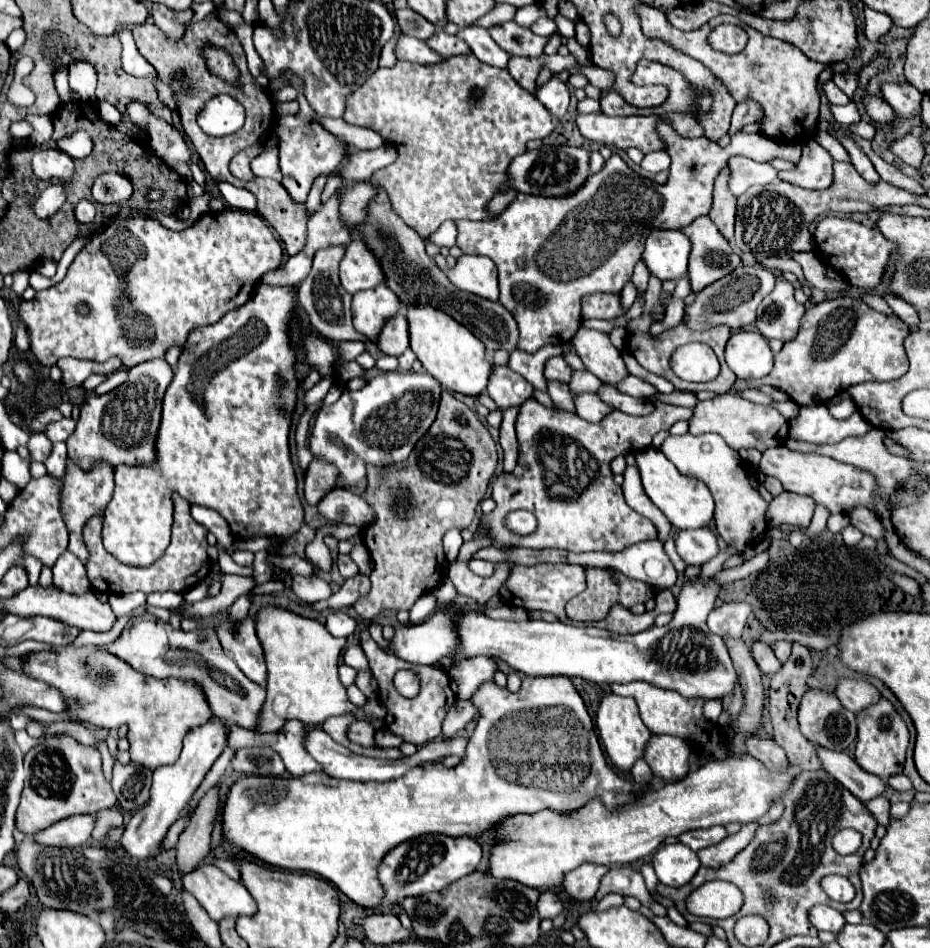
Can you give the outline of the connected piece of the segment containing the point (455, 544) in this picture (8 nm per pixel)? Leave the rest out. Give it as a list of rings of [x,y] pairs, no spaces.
[[[458,529],[448,531],[448,533],[444,535],[444,551],[446,551],[446,557],[448,557],[450,561],[454,561],[454,559],[458,557],[458,549],[460,549],[462,543],[464,543],[464,541],[462,541]]]

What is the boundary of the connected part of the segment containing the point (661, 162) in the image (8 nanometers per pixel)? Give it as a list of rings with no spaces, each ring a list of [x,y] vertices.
[[[654,151],[654,153],[648,153],[640,165],[642,165],[642,169],[646,169],[650,173],[660,173],[670,167],[670,155],[666,151]]]

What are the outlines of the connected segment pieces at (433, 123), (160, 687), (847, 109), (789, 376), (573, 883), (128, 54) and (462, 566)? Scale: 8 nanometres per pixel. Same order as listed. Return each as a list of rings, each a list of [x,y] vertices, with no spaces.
[[[472,53],[452,55],[434,65],[398,59],[394,67],[380,67],[372,79],[348,97],[344,119],[350,125],[374,129],[398,149],[398,161],[376,171],[372,183],[388,191],[396,213],[422,239],[428,239],[448,219],[490,219],[484,205],[506,183],[510,161],[526,151],[530,139],[544,139],[558,125],[558,117],[554,117],[532,93],[524,93],[506,69],[486,65]]]
[[[62,647],[56,653],[30,653],[24,663],[24,673],[46,681],[62,691],[68,701],[68,711],[48,713],[46,721],[68,721],[76,715],[82,723],[90,723],[102,729],[116,729],[126,723],[130,739],[132,761],[156,769],[176,761],[184,733],[192,725],[202,725],[212,717],[212,709],[202,687],[196,681],[182,681],[176,677],[156,679],[124,665],[118,657],[104,653],[100,647]]]
[[[852,101],[848,105],[842,105],[842,107],[840,105],[830,105],[830,113],[834,115],[834,119],[838,123],[844,123],[844,125],[860,121],[860,113],[858,113],[858,109]]]
[[[832,299],[810,307],[798,335],[784,343],[774,355],[774,369],[762,379],[736,379],[734,393],[770,385],[784,391],[796,405],[822,405],[834,399],[846,387],[864,381],[892,381],[908,371],[904,337],[908,325],[898,317],[886,317],[868,305],[844,305],[844,299]]]
[[[580,865],[580,869],[568,873],[568,877],[564,879],[564,889],[576,901],[590,901],[596,895],[606,873],[608,867],[604,865]]]
[[[122,29],[120,33],[120,41],[122,41],[122,67],[130,73],[130,75],[144,75],[144,77],[152,77],[154,81],[154,67],[150,67],[150,63],[146,63],[136,45],[134,45],[134,39],[132,39],[132,33],[130,29]]]
[[[466,561],[452,563],[450,571],[448,571],[448,579],[454,583],[458,593],[468,595],[472,599],[478,599],[480,603],[486,603],[490,597],[494,597],[500,591],[500,587],[486,587],[486,579],[474,575],[468,569]]]

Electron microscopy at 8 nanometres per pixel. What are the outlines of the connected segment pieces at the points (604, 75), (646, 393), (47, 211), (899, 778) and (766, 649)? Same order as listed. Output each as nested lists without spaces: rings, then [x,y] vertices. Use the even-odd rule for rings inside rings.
[[[596,65],[586,67],[576,67],[576,69],[570,69],[572,73],[582,73],[586,75],[590,84],[599,88],[600,90],[609,90],[615,82],[615,76],[611,71],[602,69]]]
[[[624,377],[620,383],[616,383],[616,389],[624,395],[630,395],[630,397],[638,397],[638,399],[650,399],[656,391],[652,389],[652,385],[640,381],[638,377]]]
[[[50,185],[46,191],[42,191],[32,203],[30,209],[40,217],[46,219],[50,215],[54,215],[60,205],[66,201],[66,191],[62,185]]]
[[[902,773],[896,775],[896,777],[890,777],[888,785],[892,785],[892,789],[896,789],[896,791],[908,791],[908,789],[912,789],[910,779],[906,775],[902,775]]]
[[[754,641],[752,655],[754,655],[754,659],[756,659],[756,663],[758,663],[758,667],[760,667],[762,673],[772,675],[772,673],[776,673],[780,669],[780,663],[776,661],[776,655],[772,653],[770,645],[766,645],[762,641]]]

